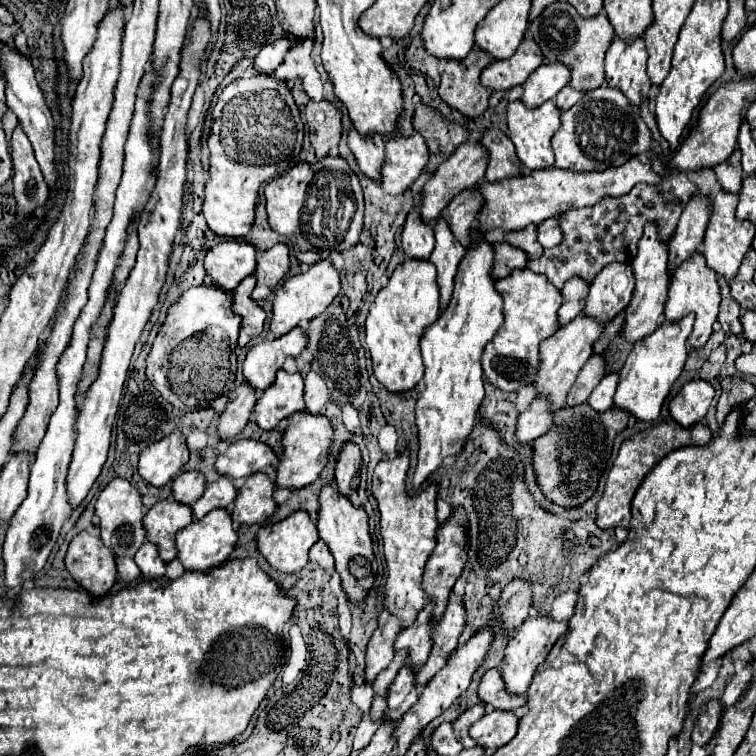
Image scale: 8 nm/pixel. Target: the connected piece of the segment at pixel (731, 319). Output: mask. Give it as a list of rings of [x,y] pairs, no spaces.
[[[720,276],[720,292],[722,292],[722,304],[720,304],[720,314],[718,314],[718,322],[722,326],[722,330],[726,334],[740,334],[742,332],[742,324],[740,324],[740,306],[738,302],[730,296],[730,288],[728,288],[728,280]]]

